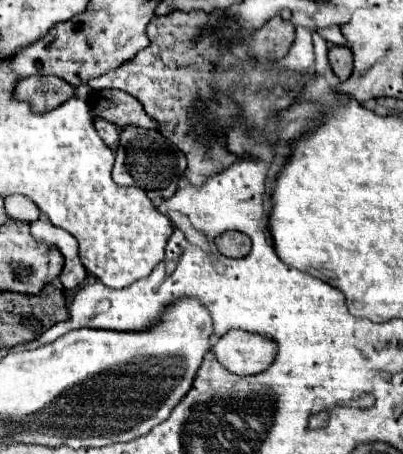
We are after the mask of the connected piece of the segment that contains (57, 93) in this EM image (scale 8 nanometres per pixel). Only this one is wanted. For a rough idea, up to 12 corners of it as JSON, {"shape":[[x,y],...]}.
{"shape":[[54,76],[22,78],[16,96],[34,112],[54,110],[75,87]]}

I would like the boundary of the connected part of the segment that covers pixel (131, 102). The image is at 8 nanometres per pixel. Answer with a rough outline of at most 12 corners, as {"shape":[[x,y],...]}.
{"shape":[[122,90],[90,92],[92,118],[118,128],[158,130],[132,94]]}

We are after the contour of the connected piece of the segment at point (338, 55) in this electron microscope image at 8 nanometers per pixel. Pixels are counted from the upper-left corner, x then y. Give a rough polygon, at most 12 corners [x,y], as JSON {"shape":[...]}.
{"shape":[[332,46],[330,66],[340,82],[354,68],[352,52],[346,46]]}

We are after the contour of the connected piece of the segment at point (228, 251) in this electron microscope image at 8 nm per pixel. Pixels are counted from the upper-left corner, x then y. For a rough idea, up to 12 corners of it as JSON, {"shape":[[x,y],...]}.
{"shape":[[224,232],[216,246],[224,256],[244,258],[250,238],[242,232]]}

